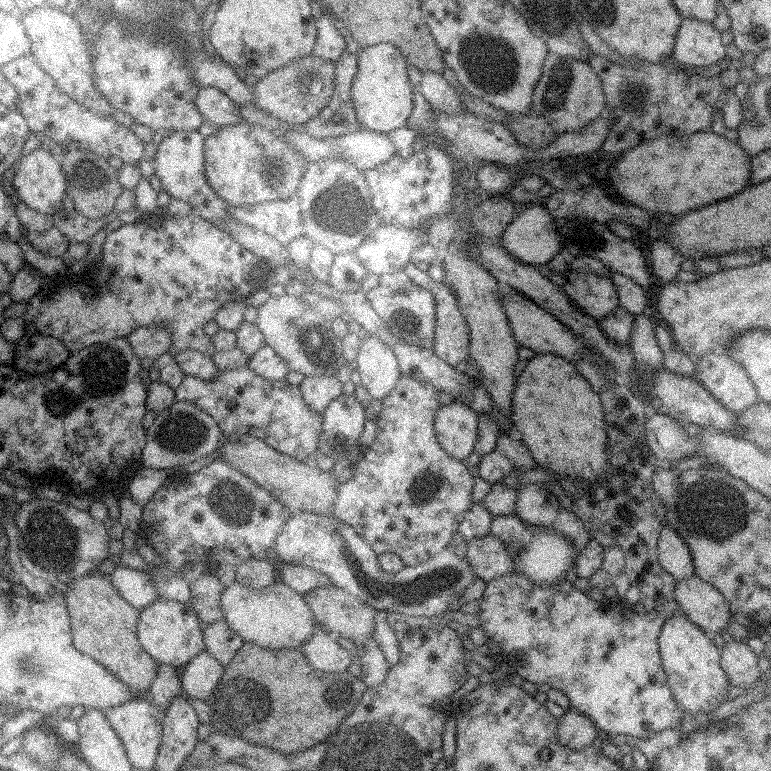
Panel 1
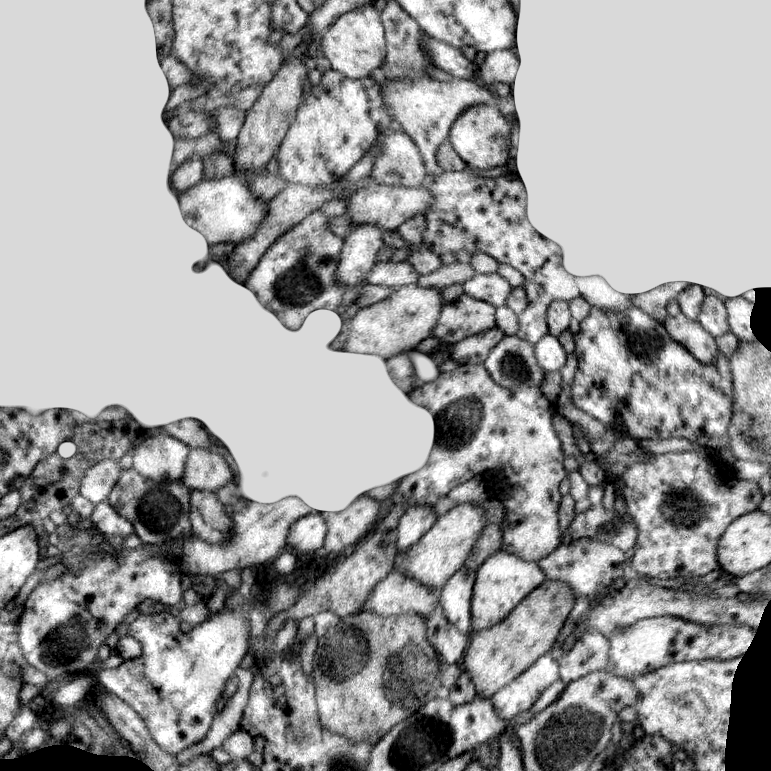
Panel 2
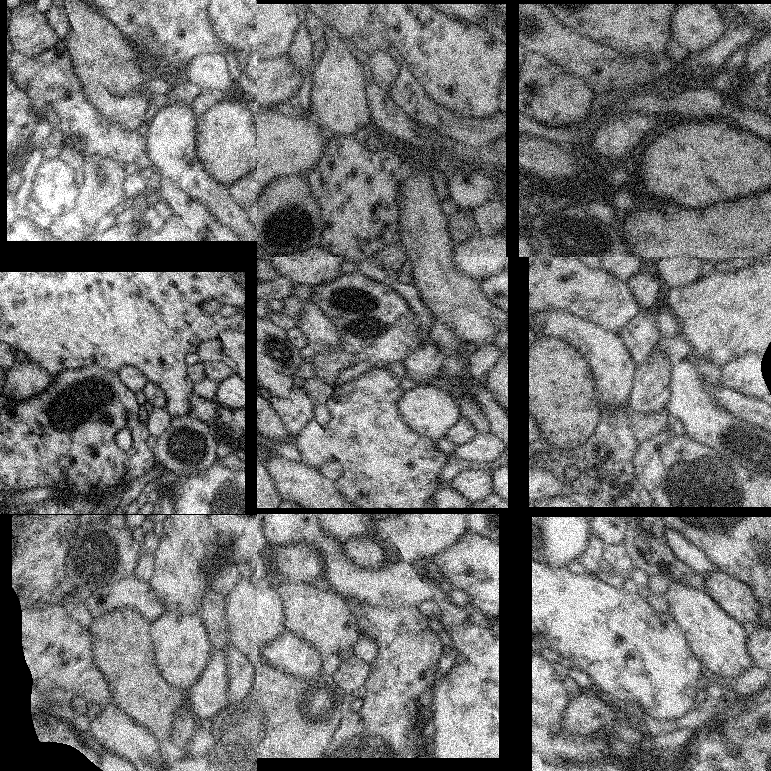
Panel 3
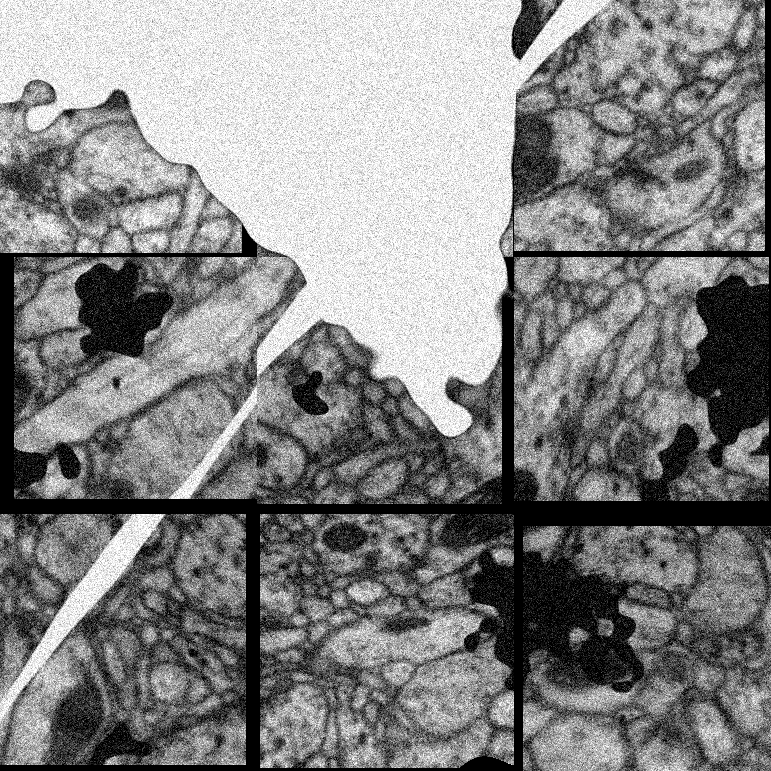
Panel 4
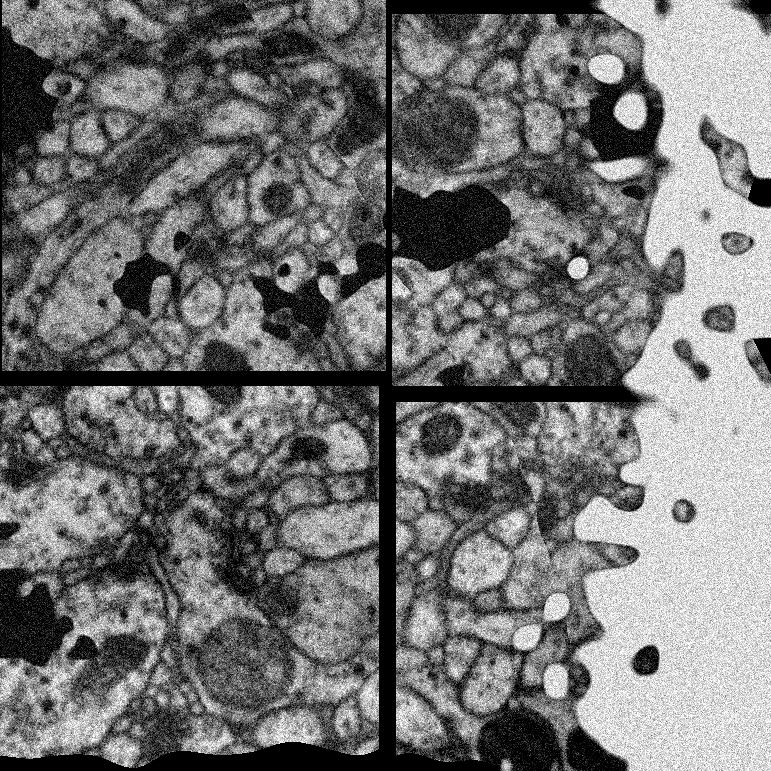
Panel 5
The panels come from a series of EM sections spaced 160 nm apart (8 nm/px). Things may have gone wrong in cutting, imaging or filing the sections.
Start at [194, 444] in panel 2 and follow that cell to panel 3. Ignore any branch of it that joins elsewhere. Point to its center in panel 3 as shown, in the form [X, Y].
[485, 447]

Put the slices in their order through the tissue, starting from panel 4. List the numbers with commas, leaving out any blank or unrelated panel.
4, 5, 1, 3, 2

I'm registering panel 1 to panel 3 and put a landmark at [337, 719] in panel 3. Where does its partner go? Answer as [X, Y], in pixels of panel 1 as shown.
[350, 709]

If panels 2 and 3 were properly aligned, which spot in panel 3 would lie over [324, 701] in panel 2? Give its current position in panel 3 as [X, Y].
[329, 742]

